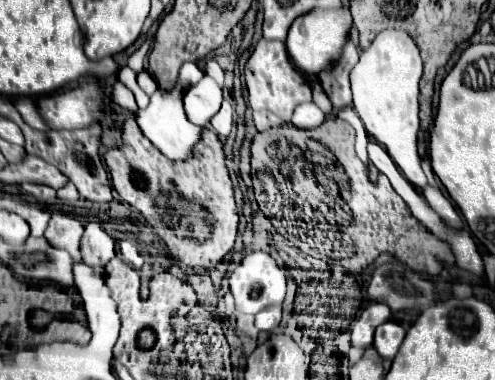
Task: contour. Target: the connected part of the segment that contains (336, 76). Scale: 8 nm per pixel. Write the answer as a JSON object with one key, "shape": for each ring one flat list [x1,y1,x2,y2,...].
{"shape":[[347,40,345,50,343,50,343,58,337,64,337,68,333,72,325,72,323,74,323,90,327,92,327,96,333,102,335,110,341,110,345,106,351,106,351,88,349,88,349,72,355,66,359,54,357,54,357,46]]}

